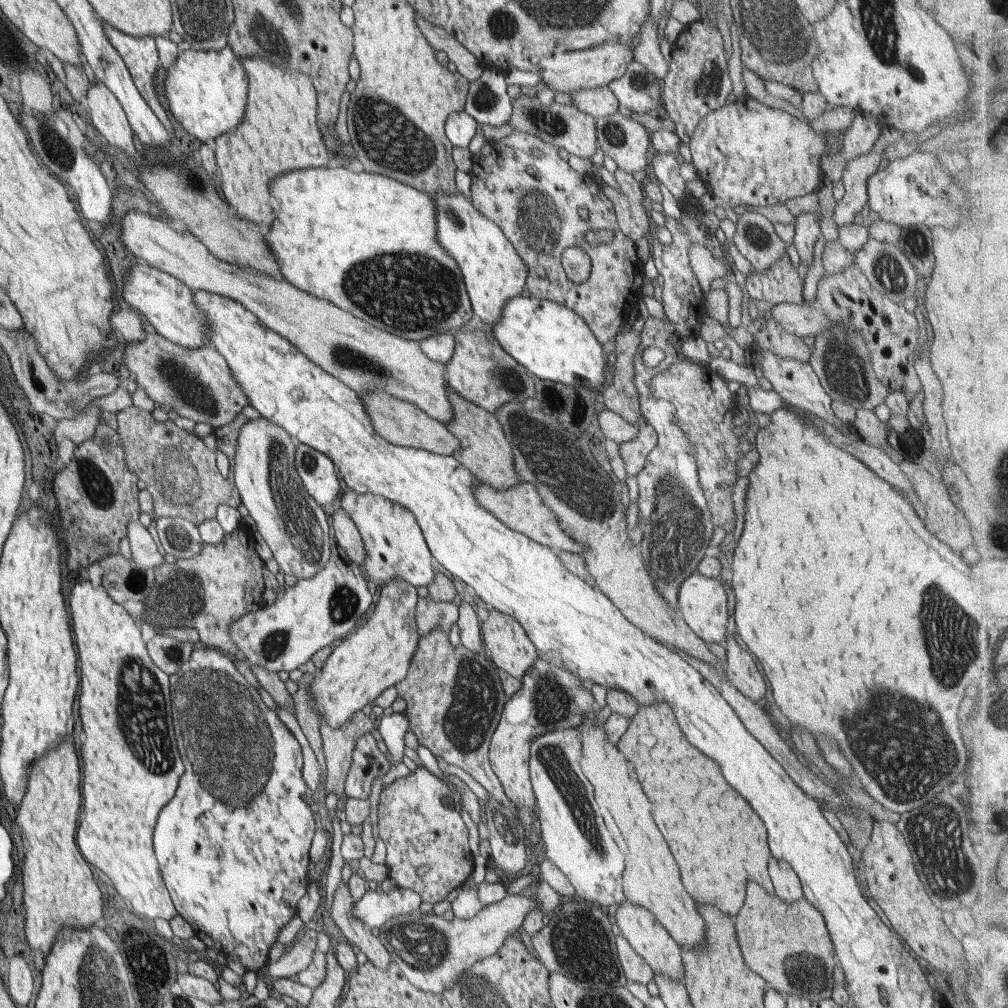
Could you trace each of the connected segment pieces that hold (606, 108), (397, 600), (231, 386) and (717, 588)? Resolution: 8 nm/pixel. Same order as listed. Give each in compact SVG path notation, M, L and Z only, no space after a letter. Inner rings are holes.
M609 85L575 90L571 92L570 96L573 98L574 106L578 110L592 115L596 120L605 116L612 116L619 112L619 100L610 90Z
M399 581L382 586L380 592L381 597L378 599L374 613L368 618L368 621L338 642L338 646L324 661L310 685L309 693L315 700L319 720L320 716L323 716L323 720L330 728L340 728L351 719L353 714L355 715L359 710L362 710L366 704L374 703L384 690L394 687L395 684L404 680L408 674L410 661L417 650L421 636L418 634L415 621L415 608L419 599L416 587L406 581Z
M148 333L144 340L128 342L123 363L136 376L138 389L142 389L154 403L158 402L179 417L189 418L196 423L220 427L232 422L244 407L250 406L248 397L234 381L226 359L210 343L189 349L158 333Z
M690 569L679 586L677 592L677 606L686 624L706 643L726 644L728 638L726 624L728 624L728 604L726 592L717 578L710 578L695 569Z

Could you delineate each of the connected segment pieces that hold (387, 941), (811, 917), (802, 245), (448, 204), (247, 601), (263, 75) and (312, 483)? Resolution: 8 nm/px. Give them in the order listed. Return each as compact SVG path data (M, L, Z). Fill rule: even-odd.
M538 879L530 890L518 895L506 894L499 902L485 905L474 919L454 917L448 922L441 916L419 912L408 919L396 916L380 928L379 939L413 986L430 993L443 993L453 988L472 964L496 954L508 937L517 936L532 908L538 908L542 914L552 914L559 908L561 898L546 882Z
M750 880L744 908L736 916L736 932L745 963L777 992L816 1002L831 998L835 946L822 914L806 899L786 903Z
M802 213L795 222L795 237L793 244L798 251L801 262L812 263L814 244L821 238L820 225L815 213Z
M457 190L452 194L440 191L430 195L436 207L437 241L458 263L473 313L486 325L492 325L502 316L507 300L524 290L527 266L502 229L484 216L465 194Z
M240 522L232 532L225 533L220 544L203 543L197 555L155 567L158 579L156 592L137 603L136 613L142 623L156 628L195 628L200 645L217 648L233 658L245 660L245 656L232 644L229 628L234 620L266 605L262 597L266 589L263 566L265 563L256 551L252 529Z
M262 56L239 57L239 60L249 80L244 118L239 125L236 125L236 128L215 138L215 159L220 169L225 201L234 207L235 213L241 219L248 219L256 224L262 223L271 227L272 220L274 220L272 216L274 210L270 210L272 195L269 184L271 181L293 170L322 168L328 164L330 154L328 154L320 130L318 94L311 78L302 71L286 71L285 68L273 65Z
M298 442L295 465L309 495L323 508L335 506L342 493L335 464L323 452Z

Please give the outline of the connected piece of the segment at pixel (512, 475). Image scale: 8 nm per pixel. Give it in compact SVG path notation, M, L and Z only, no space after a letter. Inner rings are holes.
M448 387L448 401L454 409L454 416L445 422L445 428L460 442L460 450L453 454L476 478L490 487L502 490L520 482L514 468L512 448L502 431L499 420L490 412L468 402Z

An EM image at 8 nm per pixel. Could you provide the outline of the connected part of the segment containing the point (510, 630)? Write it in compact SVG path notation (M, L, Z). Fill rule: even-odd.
M491 606L487 609L489 616L481 628L483 651L497 668L520 681L535 663L537 650L516 619Z

